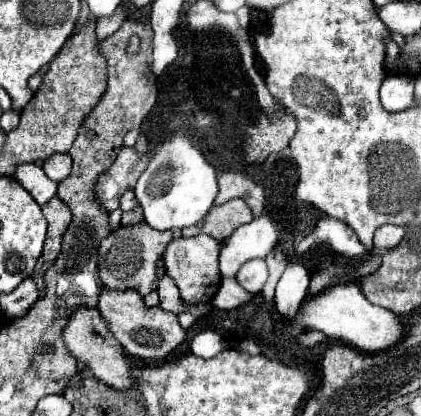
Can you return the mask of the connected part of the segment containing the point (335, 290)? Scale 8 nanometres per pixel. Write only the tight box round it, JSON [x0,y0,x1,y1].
[295,280,403,352]

